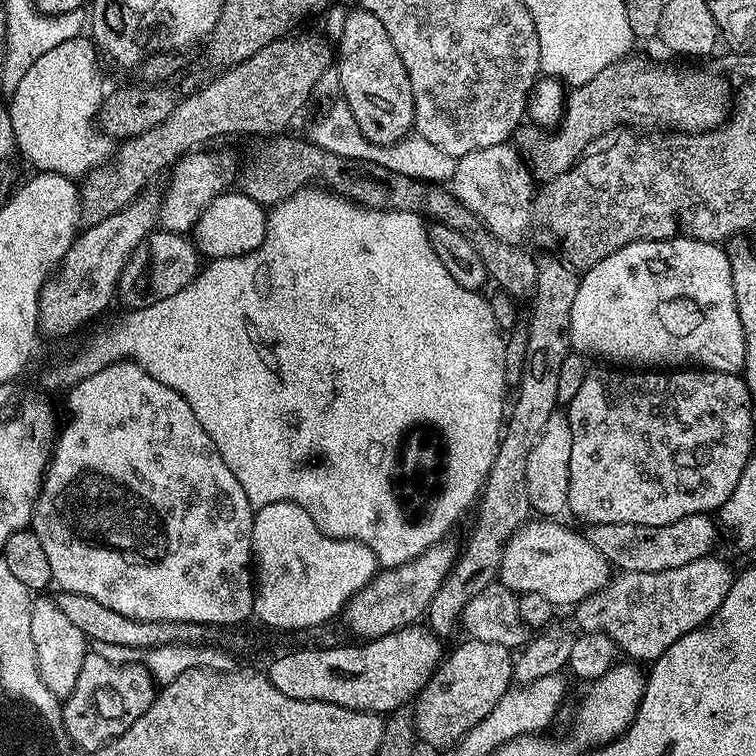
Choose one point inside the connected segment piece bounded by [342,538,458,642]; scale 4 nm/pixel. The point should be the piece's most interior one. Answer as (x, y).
(397, 598)

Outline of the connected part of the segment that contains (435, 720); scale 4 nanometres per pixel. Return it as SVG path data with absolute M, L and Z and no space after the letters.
M471 638L465 641L457 646L456 652L447 653L446 659L414 701L417 737L432 748L459 745L461 738L474 730L474 726L478 726L498 702L502 702L514 684L514 656L506 646Z

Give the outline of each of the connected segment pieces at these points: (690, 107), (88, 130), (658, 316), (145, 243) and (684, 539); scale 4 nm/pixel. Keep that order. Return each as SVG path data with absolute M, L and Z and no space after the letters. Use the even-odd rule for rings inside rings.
M625 58L611 68L602 70L598 78L579 85L574 96L566 100L564 119L555 130L541 130L535 126L524 126L519 129L521 153L526 154L526 163L535 179L540 182L557 180L569 172L583 159L593 146L599 145L603 136L611 134L615 128L624 130L675 130L677 132L715 132L728 119L734 107L734 87L731 79L723 80L716 72L694 74L676 68L655 68L648 60Z
M81 34L66 40L43 54L10 94L8 105L17 149L35 165L35 169L76 180L103 167L115 155L115 139L103 134L97 125L94 127L94 120L96 118L97 121L106 98L98 58L100 59L100 52L91 37Z
M677 236L674 240L639 240L638 242L610 254L602 262L587 269L580 276L578 298L574 298L574 310L570 310L570 330L572 347L585 357L597 356L597 361L619 366L624 370L684 370L695 366L710 372L743 373L748 359L748 343L742 330L742 318L738 314L738 302L734 298L734 278L730 270L730 258L720 244L711 244L701 240L689 240L686 236Z
M167 230L154 231L136 247L134 254L126 262L118 289L119 299L124 299L129 304L127 307L132 310L162 302L178 294L178 290L191 283L201 269L200 249L187 235Z
M711 515L687 516L670 526L634 526L626 522L594 524L587 529L590 546L620 572L662 572L686 566L709 555L716 544L718 524Z

